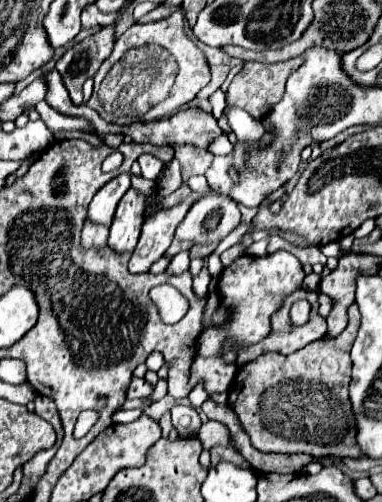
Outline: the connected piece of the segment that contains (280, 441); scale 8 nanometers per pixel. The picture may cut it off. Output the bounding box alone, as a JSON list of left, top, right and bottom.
[229,303,361,457]

